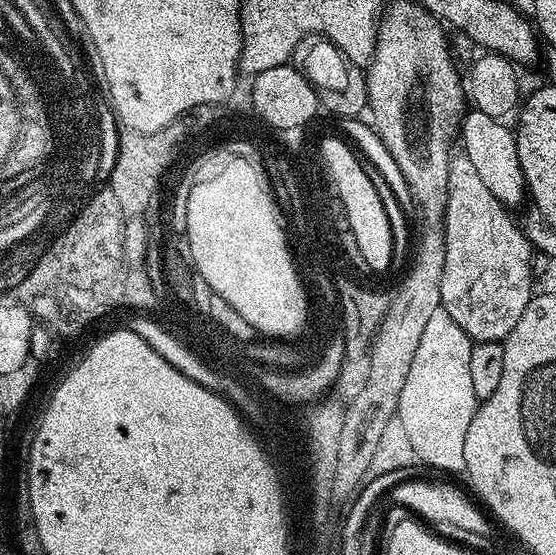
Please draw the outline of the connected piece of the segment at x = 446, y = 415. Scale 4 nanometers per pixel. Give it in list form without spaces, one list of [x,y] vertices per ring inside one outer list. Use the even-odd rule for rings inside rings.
[[[441,307],[428,318],[428,326],[424,326],[424,334],[420,337],[420,346],[416,346],[416,358],[412,358],[412,370],[408,370],[408,378],[404,378],[404,390],[400,390],[400,402],[396,413],[397,423],[402,423],[406,431],[406,440],[410,443],[409,451],[419,456],[423,465],[431,464],[442,472],[465,473],[464,437],[468,434],[468,426],[472,426],[474,411],[480,401],[472,390],[472,377],[469,363],[472,362],[472,341],[468,333],[460,328]]]

